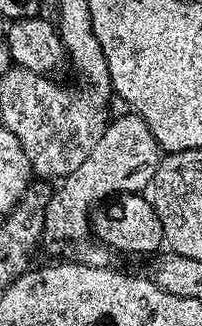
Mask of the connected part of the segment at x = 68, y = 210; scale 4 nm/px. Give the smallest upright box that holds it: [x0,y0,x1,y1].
[45,112,161,243]

